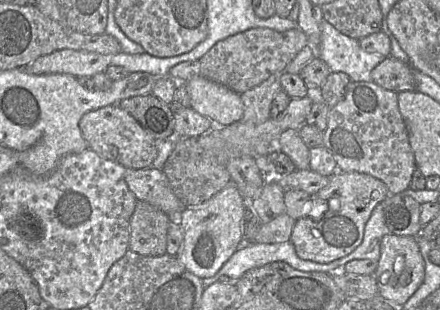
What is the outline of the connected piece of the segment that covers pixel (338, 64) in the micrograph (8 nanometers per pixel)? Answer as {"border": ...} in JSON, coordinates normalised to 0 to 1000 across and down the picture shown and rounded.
{"border":[[[736,61],[723,184],[741,200],[752,235],[782,232],[800,265],[845,261],[843,229],[877,187],[827,165],[811,126],[777,110]]]}

